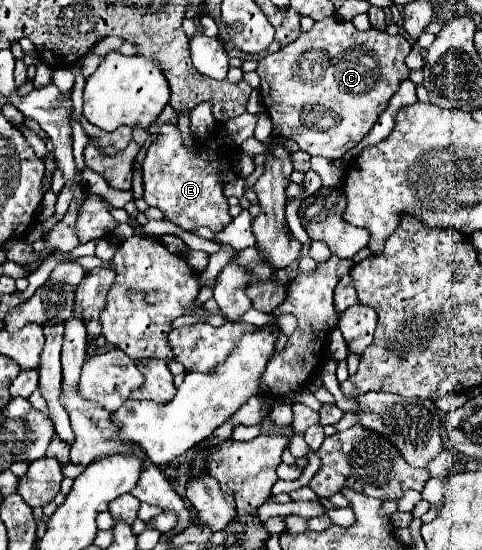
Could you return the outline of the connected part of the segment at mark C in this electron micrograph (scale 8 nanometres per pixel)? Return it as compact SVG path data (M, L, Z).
M336 16L316 22L292 44L258 60L256 72L262 80L260 92L264 108L272 116L272 134L282 134L296 140L300 150L312 156L324 156L330 160L342 158L356 142L360 142L370 132L380 112L388 106L390 98L398 90L400 82L408 78L410 70L404 64L404 58L410 54L410 50L412 46L400 34L390 36L384 30L376 28L360 32L354 28L352 22L338 20Z

